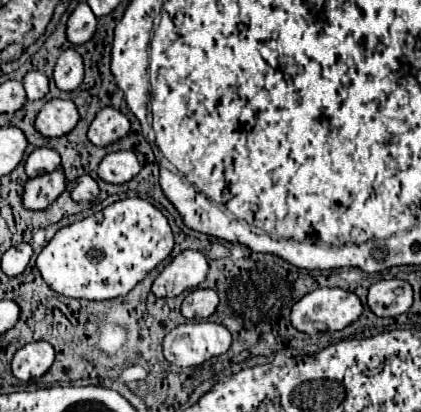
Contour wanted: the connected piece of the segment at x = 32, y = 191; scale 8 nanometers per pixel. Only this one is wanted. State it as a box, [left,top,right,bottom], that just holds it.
[21,169,65,209]

